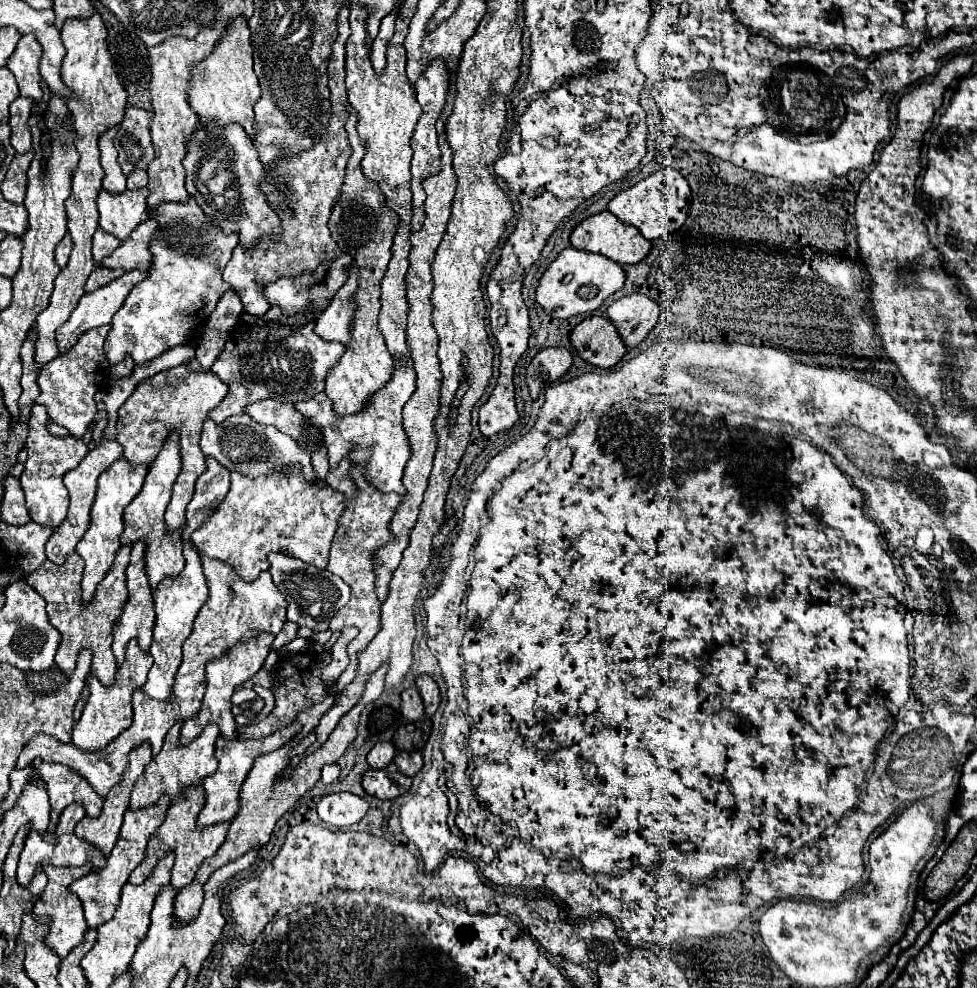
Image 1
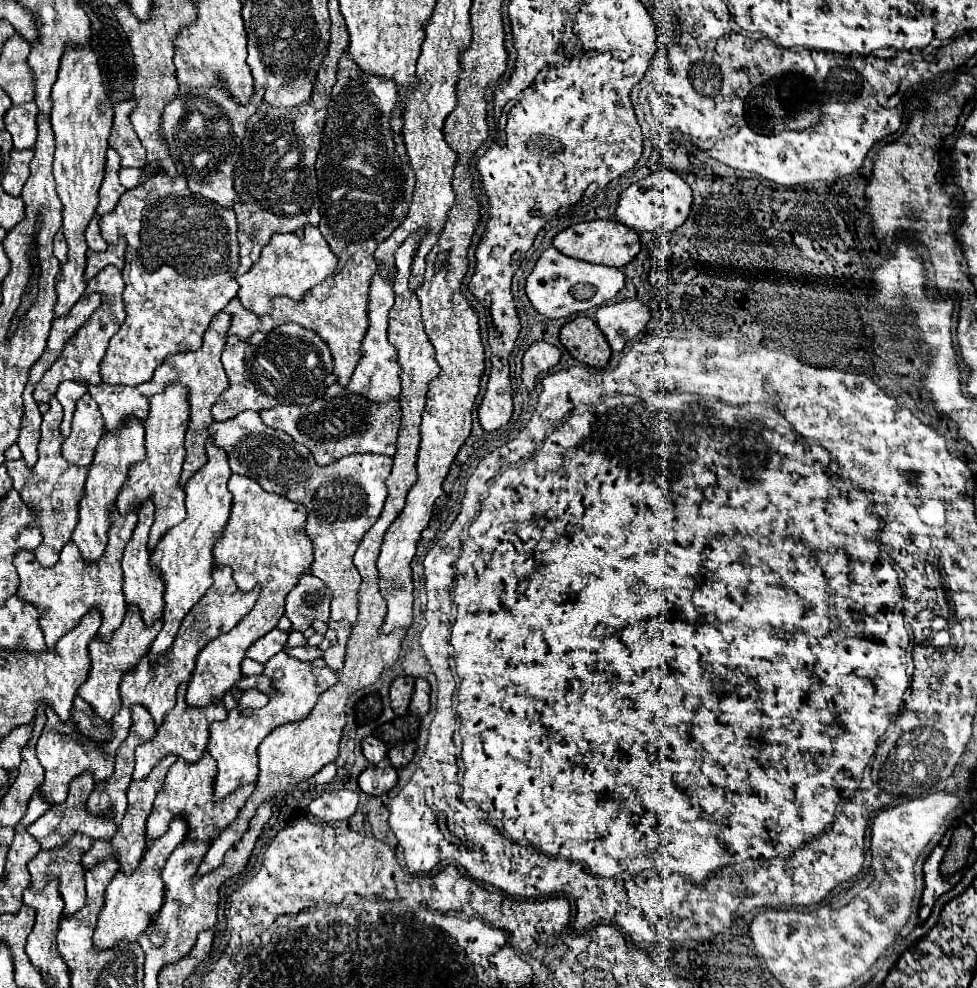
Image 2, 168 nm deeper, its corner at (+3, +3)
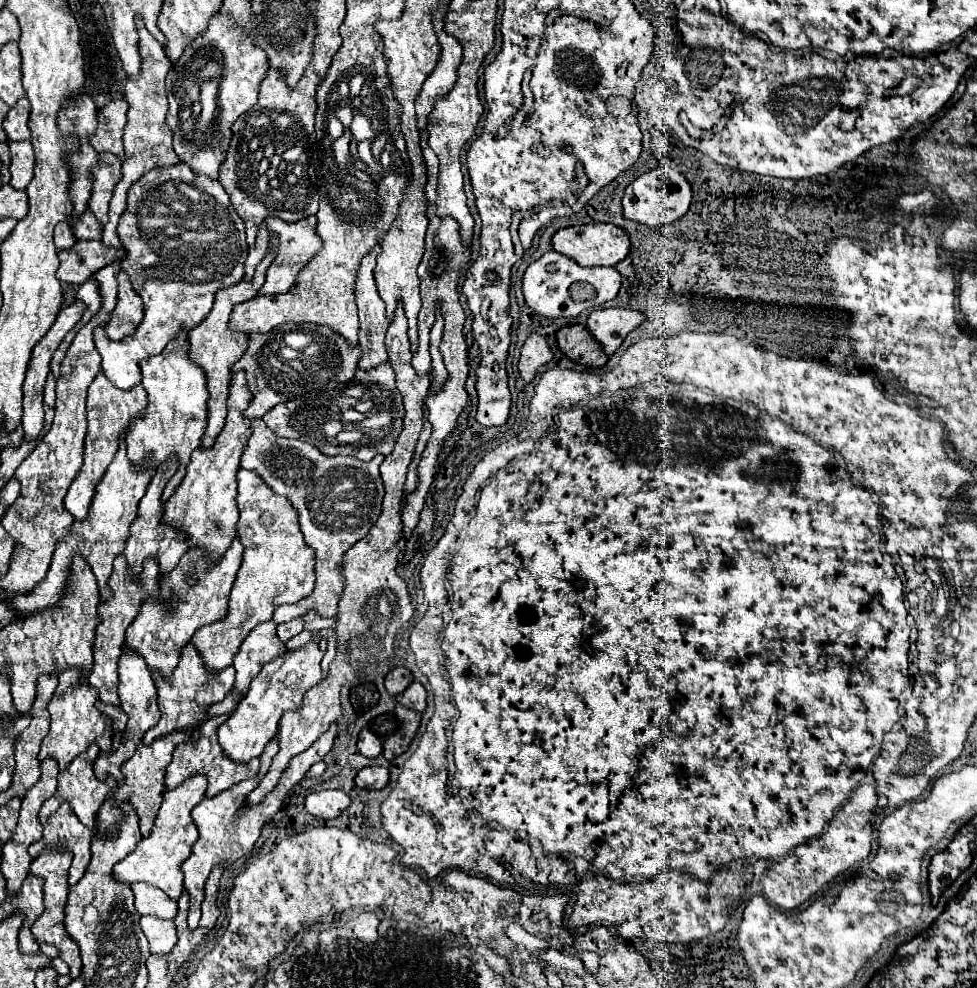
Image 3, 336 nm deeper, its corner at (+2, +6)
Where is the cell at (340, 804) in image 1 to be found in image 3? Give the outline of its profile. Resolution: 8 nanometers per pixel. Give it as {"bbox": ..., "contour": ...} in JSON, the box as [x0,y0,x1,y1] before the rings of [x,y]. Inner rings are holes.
{"bbox":[306,789,350,819],"contour":[[[342,789],[320,791],[306,797],[306,811],[318,819],[334,819],[340,817],[350,803],[350,795],[346,795]]]}

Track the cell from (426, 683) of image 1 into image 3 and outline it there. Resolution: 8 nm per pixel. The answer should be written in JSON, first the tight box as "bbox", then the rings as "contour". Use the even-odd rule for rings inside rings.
{"bbox":[396,681,426,713],"contour":[[[414,681],[400,697],[396,697],[396,701],[408,709],[422,713],[426,709],[426,689],[422,687],[420,681]]]}

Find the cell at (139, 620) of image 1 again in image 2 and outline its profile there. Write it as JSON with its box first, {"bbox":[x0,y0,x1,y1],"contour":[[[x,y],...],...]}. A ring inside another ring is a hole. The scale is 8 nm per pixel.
{"bbox":[121,500,163,624],"contour":[[[145,500],[143,506],[139,508],[139,522],[133,530],[131,540],[125,546],[123,558],[121,558],[121,568],[123,568],[123,592],[125,592],[125,602],[127,604],[137,604],[143,612],[143,620],[147,624],[153,624],[161,612],[163,612],[163,578],[159,574],[159,570],[151,564],[149,558],[149,550],[147,550],[147,538],[149,538],[149,528],[153,524],[153,500]]]}

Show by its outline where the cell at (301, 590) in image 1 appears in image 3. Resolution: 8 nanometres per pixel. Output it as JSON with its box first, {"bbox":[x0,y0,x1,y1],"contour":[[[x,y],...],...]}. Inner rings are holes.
{"bbox":[278,619,304,643],"contour":[[[292,619],[290,623],[278,625],[278,637],[286,643],[290,637],[298,635],[302,629],[304,629],[304,621],[302,621],[302,619]]]}

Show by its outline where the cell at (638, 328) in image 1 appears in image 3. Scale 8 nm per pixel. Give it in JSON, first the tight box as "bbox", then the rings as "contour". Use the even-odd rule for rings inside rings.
{"bbox":[586,309,644,357],"contour":[[[594,309],[588,315],[586,327],[592,331],[594,339],[602,345],[604,353],[610,357],[626,339],[626,335],[644,321],[644,315],[628,309]]]}

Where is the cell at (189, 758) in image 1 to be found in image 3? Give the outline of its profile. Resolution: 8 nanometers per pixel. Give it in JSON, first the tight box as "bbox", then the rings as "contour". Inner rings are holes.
{"bbox":[142,643,234,745],"contour":[[[188,643],[184,649],[182,649],[182,657],[180,657],[180,663],[178,667],[174,669],[174,675],[172,679],[162,679],[158,673],[154,675],[154,683],[156,683],[156,689],[158,689],[158,707],[160,707],[160,713],[162,713],[162,719],[158,721],[156,727],[152,727],[142,743],[148,745],[148,743],[154,743],[158,737],[164,737],[164,735],[170,735],[174,731],[188,731],[192,733],[194,729],[198,729],[206,717],[208,717],[208,707],[222,701],[224,695],[232,689],[232,683],[234,683],[234,667],[228,667],[220,673],[208,673],[204,669],[204,663],[198,655],[198,651],[194,649],[192,643]]]}

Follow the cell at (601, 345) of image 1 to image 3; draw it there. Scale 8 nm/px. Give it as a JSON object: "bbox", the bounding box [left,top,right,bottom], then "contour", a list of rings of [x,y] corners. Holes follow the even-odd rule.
{"bbox":[556,323,608,367],"contour":[[[580,323],[562,327],[556,333],[556,341],[558,341],[560,351],[580,365],[604,367],[608,363],[608,357],[602,351],[600,343],[592,339],[592,333]]]}

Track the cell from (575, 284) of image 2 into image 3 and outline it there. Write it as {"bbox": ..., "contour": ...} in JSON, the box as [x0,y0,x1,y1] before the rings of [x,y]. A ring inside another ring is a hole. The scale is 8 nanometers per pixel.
{"bbox":[522,251,622,317],"contour":[[[548,251],[534,261],[522,279],[522,293],[536,313],[544,317],[578,317],[586,309],[594,309],[618,295],[622,277],[614,267],[582,267],[574,259]]]}

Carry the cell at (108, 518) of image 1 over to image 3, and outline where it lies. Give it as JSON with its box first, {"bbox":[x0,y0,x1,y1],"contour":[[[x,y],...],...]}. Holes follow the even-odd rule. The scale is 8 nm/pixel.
{"bbox":[64,373,146,519],"contour":[[[98,373],[92,385],[88,387],[88,399],[86,399],[86,413],[88,413],[88,433],[86,433],[86,443],[84,443],[84,465],[74,479],[74,483],[68,489],[68,495],[64,497],[64,507],[74,515],[74,519],[86,519],[92,497],[96,493],[96,483],[104,477],[104,471],[112,463],[118,447],[120,447],[120,435],[128,433],[128,427],[134,419],[142,417],[146,409],[146,391],[142,385],[136,385],[130,391],[116,389],[104,373]]]}

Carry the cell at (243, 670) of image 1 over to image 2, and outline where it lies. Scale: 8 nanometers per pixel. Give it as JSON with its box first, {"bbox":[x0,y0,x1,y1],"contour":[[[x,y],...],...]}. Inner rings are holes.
{"bbox":[187,474,313,706],"contour":[[[233,474],[229,478],[233,508],[229,524],[213,548],[215,564],[233,568],[233,578],[241,592],[261,588],[251,612],[229,630],[213,638],[197,656],[195,670],[187,688],[189,706],[205,706],[223,698],[235,682],[241,680],[241,660],[247,648],[267,632],[271,632],[285,612],[285,596],[297,586],[299,578],[309,572],[313,562],[313,546],[305,534],[305,510],[297,502],[289,502],[279,494],[265,492],[255,480]]]}

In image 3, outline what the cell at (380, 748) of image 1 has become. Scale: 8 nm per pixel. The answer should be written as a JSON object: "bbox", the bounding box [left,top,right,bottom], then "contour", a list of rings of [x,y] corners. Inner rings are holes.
{"bbox":[358,729,382,759],"contour":[[[362,729],[358,737],[358,751],[368,759],[376,759],[382,755],[382,741],[370,729]]]}

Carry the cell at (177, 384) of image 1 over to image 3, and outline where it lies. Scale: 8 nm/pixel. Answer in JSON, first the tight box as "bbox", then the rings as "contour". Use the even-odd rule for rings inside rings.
{"bbox":[188,233,276,449],"contour":[[[270,233],[270,251],[268,255],[260,261],[260,265],[256,267],[254,271],[254,279],[252,281],[242,281],[238,285],[232,285],[228,289],[222,289],[216,293],[216,301],[214,301],[214,307],[212,311],[208,313],[208,317],[198,325],[194,327],[190,333],[188,333],[188,357],[192,359],[192,363],[196,363],[204,375],[206,375],[206,385],[208,385],[208,393],[210,393],[210,399],[208,399],[208,425],[206,425],[206,431],[200,439],[200,447],[202,449],[208,449],[212,447],[212,443],[216,441],[216,435],[222,431],[224,427],[224,417],[226,417],[226,399],[228,399],[228,385],[230,385],[230,369],[232,365],[240,359],[240,355],[244,353],[246,349],[246,333],[240,333],[240,331],[230,331],[228,329],[228,317],[232,313],[232,307],[236,303],[244,303],[252,297],[256,297],[258,289],[262,287],[264,283],[264,275],[266,275],[266,269],[270,267],[272,263],[272,255],[276,251],[276,235]]]}

